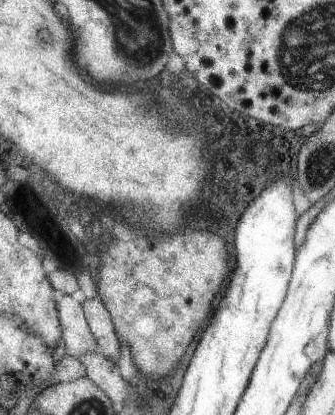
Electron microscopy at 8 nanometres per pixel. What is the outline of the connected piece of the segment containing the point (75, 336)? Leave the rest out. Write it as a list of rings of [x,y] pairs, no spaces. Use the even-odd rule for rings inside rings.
[[[71,294],[58,296],[58,311],[62,323],[66,356],[80,360],[87,352],[99,351],[96,335],[90,328],[85,309]]]

